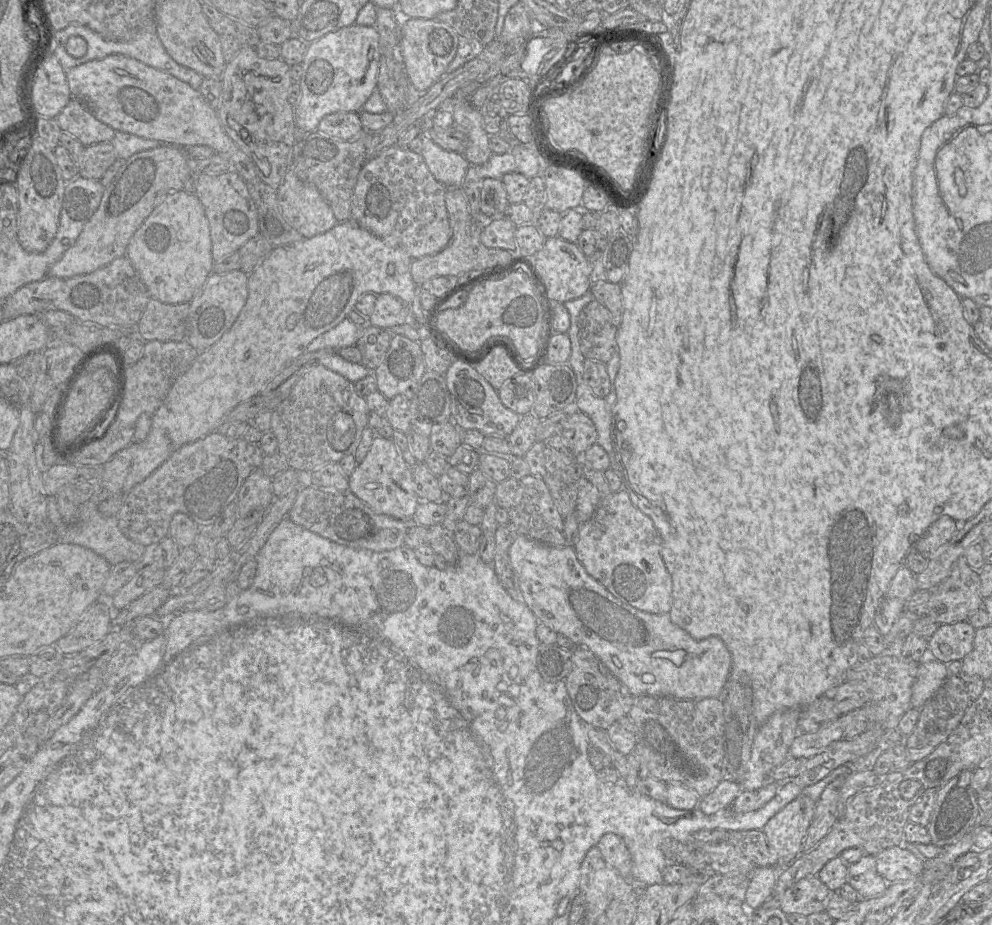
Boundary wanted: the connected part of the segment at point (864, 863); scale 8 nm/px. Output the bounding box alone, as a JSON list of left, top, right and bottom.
[847,855,888,899]

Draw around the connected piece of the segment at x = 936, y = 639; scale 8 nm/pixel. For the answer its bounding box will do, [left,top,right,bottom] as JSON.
[928,621,976,663]

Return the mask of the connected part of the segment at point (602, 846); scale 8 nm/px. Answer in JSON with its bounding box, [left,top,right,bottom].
[597,833,632,882]

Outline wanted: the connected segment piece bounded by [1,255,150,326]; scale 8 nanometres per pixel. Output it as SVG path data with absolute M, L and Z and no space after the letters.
M124 255L89 274L68 279L46 276L28 283L8 296L1 308L5 319L61 310L70 313L80 322L95 322L104 326L136 326L149 299L150 294L145 284L129 258Z

